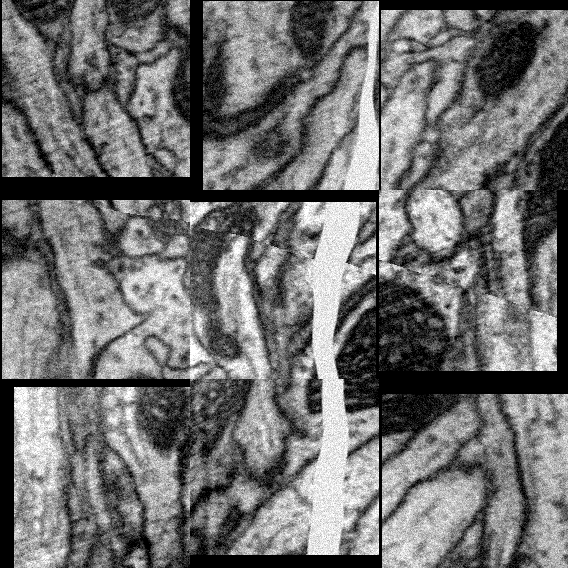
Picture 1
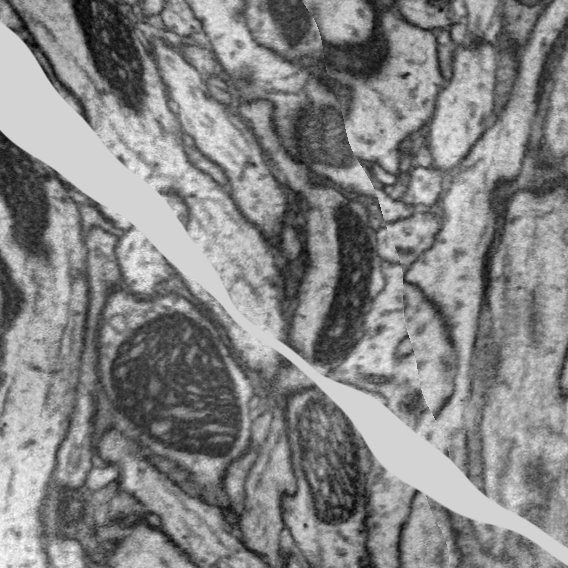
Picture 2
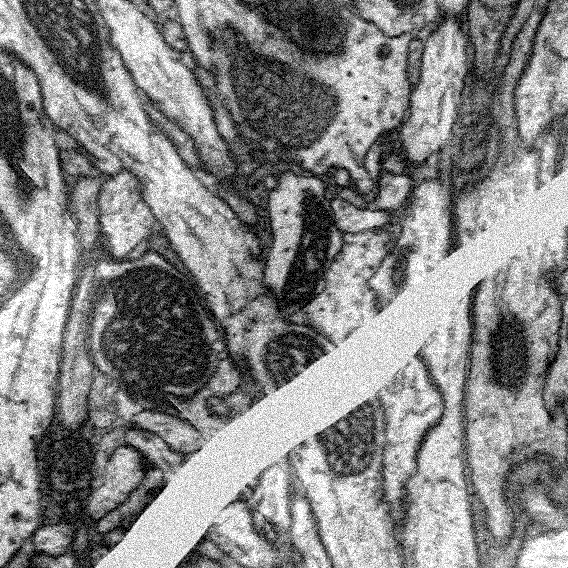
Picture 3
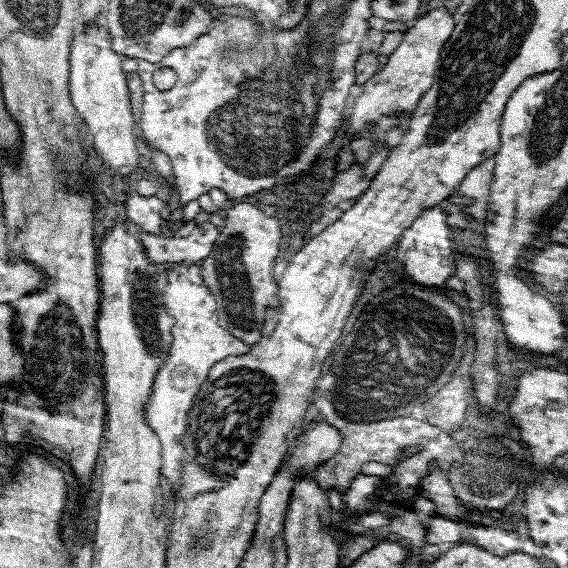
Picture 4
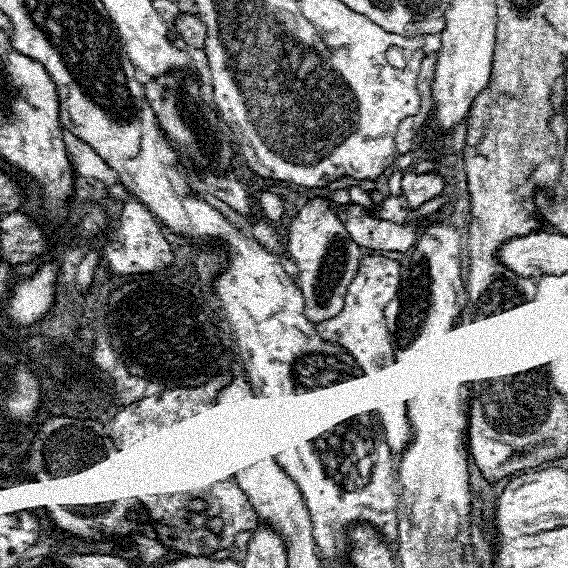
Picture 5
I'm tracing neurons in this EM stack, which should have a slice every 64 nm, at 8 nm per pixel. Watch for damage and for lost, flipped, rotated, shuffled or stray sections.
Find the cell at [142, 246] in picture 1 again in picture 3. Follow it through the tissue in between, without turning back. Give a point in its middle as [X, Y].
[394, 189]

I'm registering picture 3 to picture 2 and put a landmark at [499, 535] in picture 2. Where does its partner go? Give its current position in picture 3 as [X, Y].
[514, 547]

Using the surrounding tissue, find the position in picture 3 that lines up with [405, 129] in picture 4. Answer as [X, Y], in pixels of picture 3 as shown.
[136, 95]

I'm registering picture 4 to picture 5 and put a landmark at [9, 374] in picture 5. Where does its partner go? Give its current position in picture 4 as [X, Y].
[555, 384]

